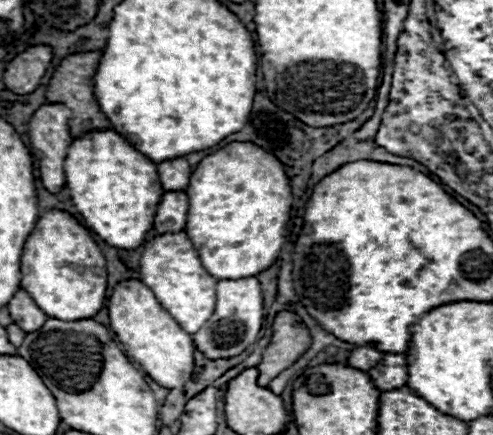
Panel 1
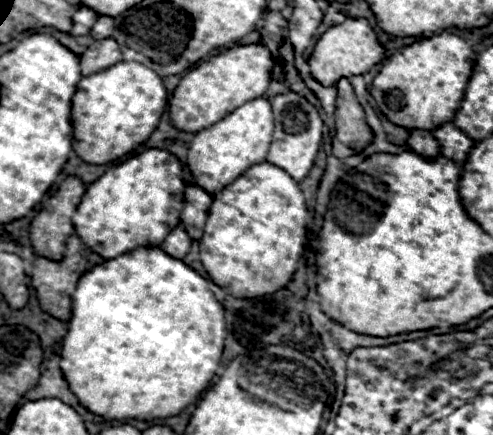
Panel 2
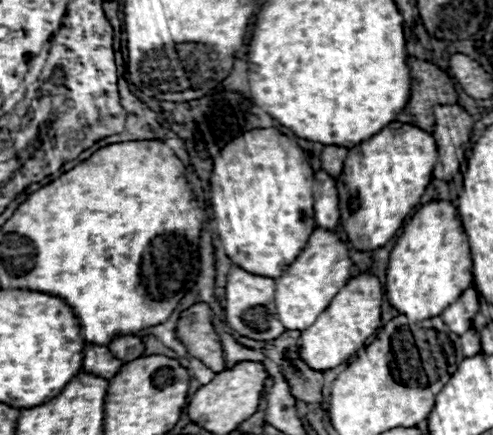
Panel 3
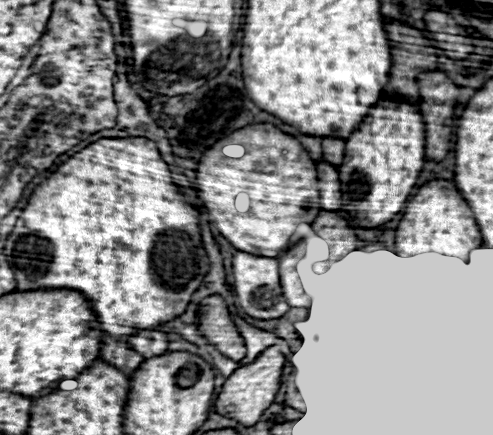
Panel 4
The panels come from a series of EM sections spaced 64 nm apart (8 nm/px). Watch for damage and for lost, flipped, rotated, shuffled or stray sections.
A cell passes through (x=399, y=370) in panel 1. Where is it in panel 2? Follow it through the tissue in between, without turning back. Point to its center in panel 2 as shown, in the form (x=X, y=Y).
(x=455, y=144)

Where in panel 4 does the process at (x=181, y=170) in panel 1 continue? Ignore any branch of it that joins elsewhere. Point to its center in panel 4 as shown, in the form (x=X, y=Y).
(x=333, y=150)

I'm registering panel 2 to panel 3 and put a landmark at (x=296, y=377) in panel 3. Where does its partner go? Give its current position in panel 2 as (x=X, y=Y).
(x=279, y=46)

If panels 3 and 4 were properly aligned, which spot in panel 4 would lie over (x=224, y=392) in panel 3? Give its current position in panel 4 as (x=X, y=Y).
(x=243, y=384)

